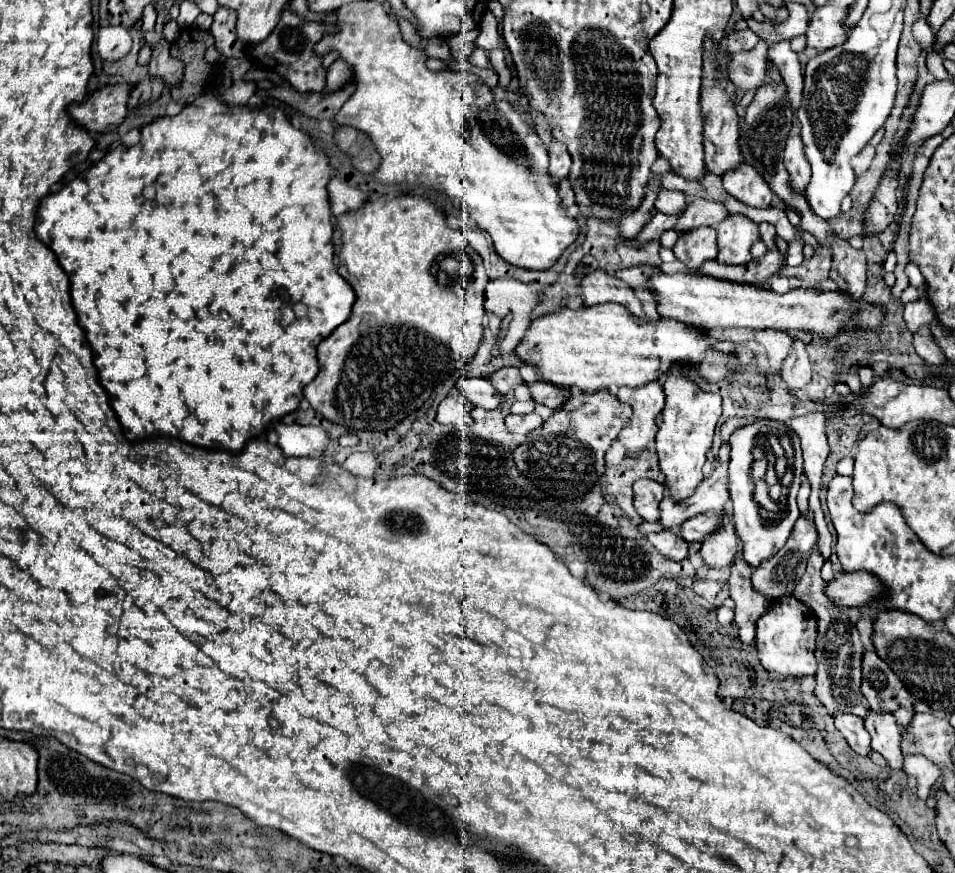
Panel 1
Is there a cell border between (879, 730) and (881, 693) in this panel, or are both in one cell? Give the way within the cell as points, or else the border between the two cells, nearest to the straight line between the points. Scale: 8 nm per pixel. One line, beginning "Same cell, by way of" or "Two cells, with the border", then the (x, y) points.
Two cells, with the border (869, 709), (875, 710), (877, 713), (892, 713), (893, 717), (896, 717), (897, 725), (900, 728)

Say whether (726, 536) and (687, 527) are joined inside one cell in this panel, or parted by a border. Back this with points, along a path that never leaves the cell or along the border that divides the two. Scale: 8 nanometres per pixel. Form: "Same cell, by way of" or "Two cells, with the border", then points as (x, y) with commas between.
Two cells, with the border (702, 543), (706, 538), (709, 538), (709, 535), (713, 535), (713, 533), (717, 531), (719, 527), (721, 527), (721, 514)

